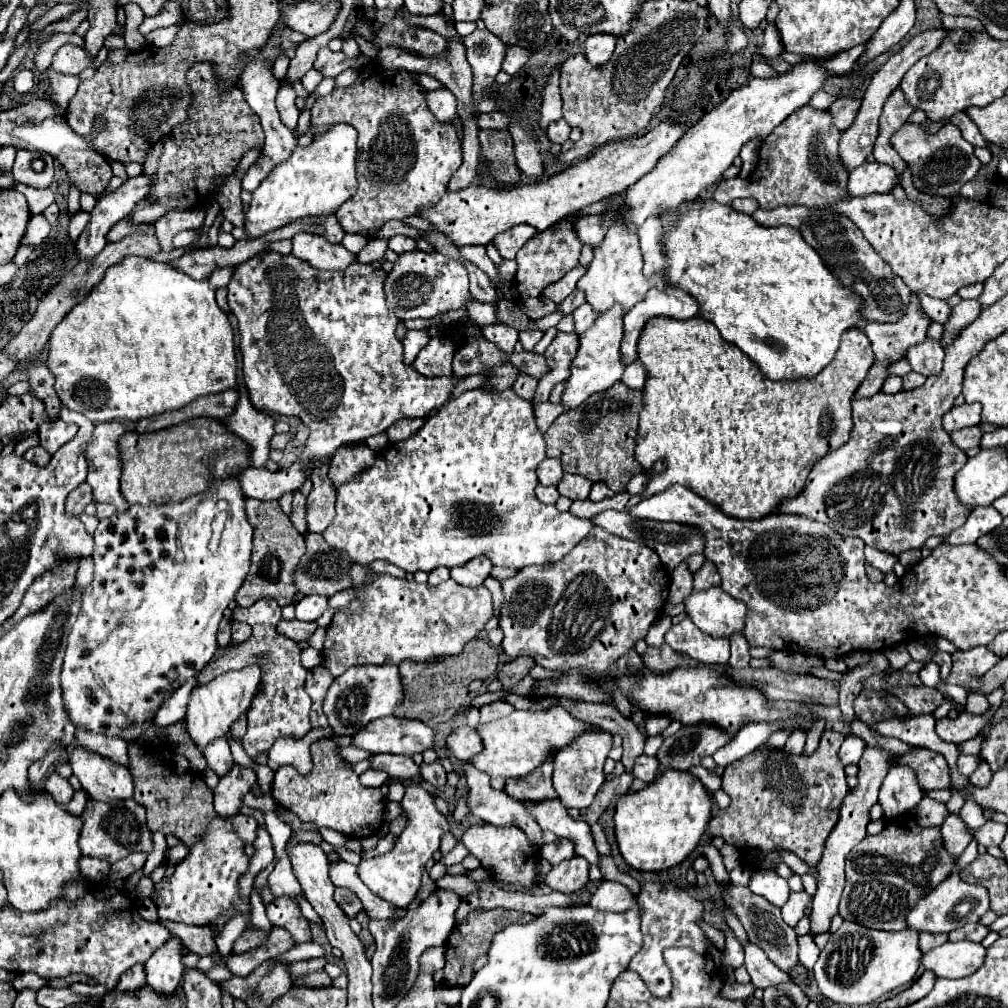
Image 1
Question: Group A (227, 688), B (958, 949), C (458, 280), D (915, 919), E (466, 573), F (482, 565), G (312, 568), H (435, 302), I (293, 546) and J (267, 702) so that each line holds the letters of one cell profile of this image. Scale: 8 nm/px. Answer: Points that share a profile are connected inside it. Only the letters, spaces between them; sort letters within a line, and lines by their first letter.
A
B
C H
D
E F
G
I
J

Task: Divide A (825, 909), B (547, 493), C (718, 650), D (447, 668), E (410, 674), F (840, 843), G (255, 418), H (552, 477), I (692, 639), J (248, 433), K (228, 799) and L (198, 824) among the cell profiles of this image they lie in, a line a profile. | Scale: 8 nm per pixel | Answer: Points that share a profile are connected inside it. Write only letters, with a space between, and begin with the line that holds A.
A F
B
C I
D E
G J
H
K
L

